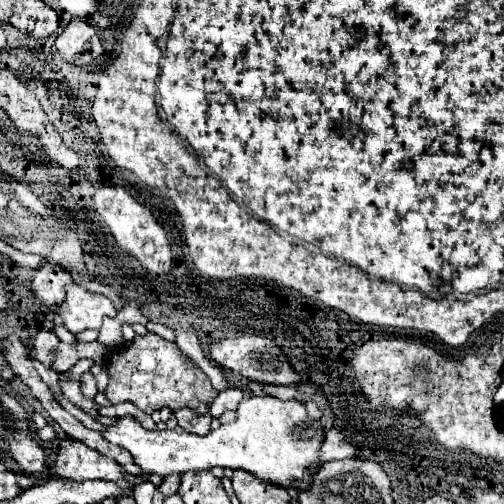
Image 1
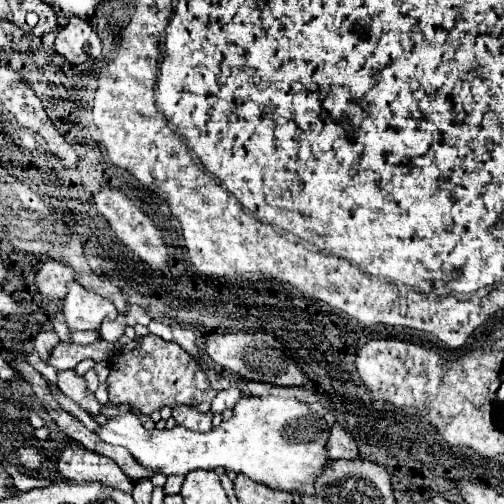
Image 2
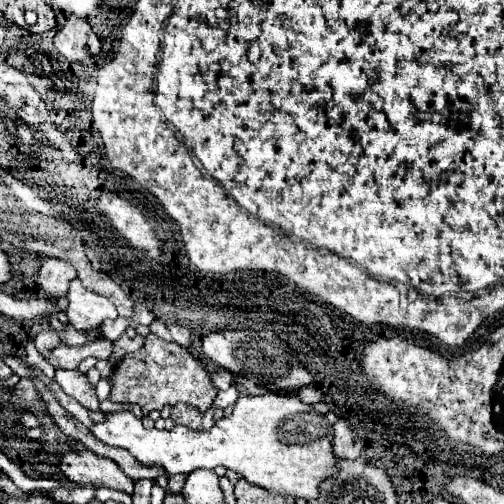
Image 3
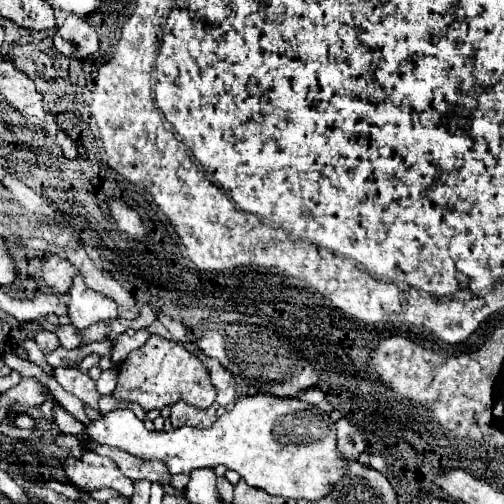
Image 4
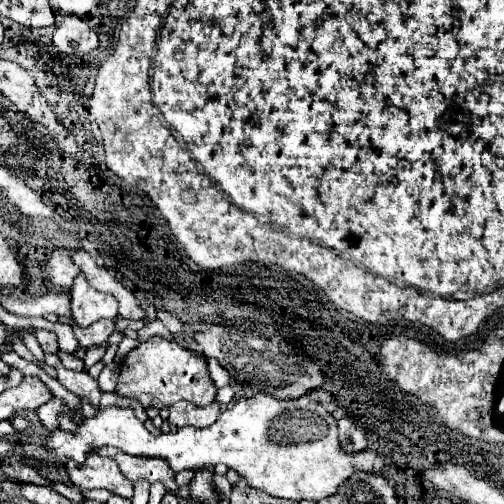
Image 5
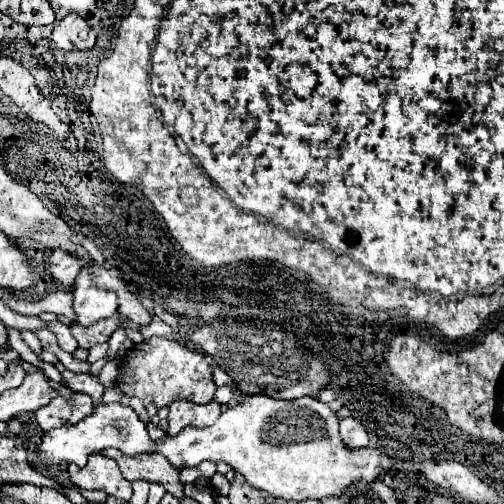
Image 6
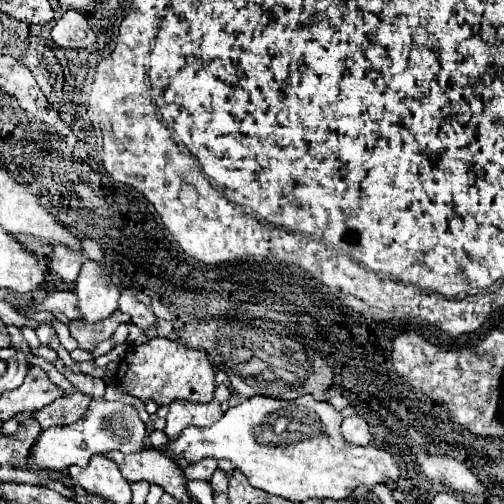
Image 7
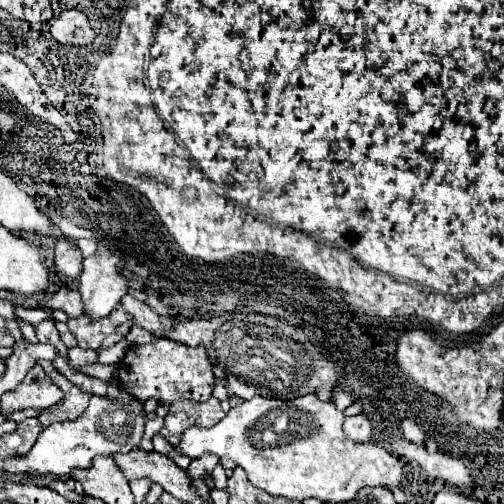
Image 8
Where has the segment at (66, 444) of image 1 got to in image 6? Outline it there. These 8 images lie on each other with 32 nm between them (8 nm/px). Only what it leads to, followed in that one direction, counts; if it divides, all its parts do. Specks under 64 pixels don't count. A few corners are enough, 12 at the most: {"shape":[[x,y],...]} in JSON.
{"shape":[[92,454],[84,468],[70,464],[72,484],[102,490],[120,502],[132,496],[118,464]]}

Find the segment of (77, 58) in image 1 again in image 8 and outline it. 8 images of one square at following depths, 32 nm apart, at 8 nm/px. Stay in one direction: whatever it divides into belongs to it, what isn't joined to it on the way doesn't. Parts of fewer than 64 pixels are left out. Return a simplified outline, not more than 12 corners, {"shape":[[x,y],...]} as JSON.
{"shape":[[64,10],[50,26],[66,46],[94,40],[80,10]]}

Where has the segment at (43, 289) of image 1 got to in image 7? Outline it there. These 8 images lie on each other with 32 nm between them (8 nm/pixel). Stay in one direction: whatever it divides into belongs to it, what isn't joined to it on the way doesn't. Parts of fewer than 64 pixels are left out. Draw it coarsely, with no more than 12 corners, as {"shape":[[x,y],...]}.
{"shape":[[54,246],[50,270],[66,284],[80,274],[84,256]]}

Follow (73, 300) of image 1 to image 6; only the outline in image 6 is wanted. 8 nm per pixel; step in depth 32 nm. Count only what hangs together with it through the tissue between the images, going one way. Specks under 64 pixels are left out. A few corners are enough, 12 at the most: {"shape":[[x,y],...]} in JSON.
{"shape":[[82,266],[74,282],[76,322],[94,324],[118,310],[118,296],[96,286]]}

